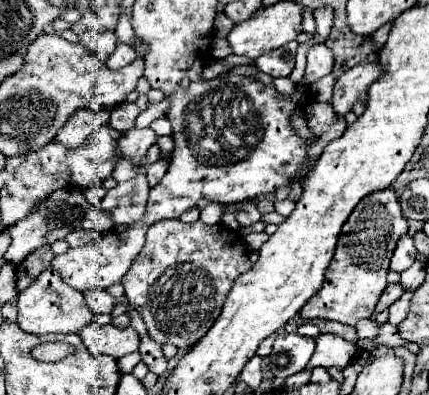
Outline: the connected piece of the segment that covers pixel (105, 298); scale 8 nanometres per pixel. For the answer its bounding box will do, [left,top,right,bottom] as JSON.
[85,290,115,314]

